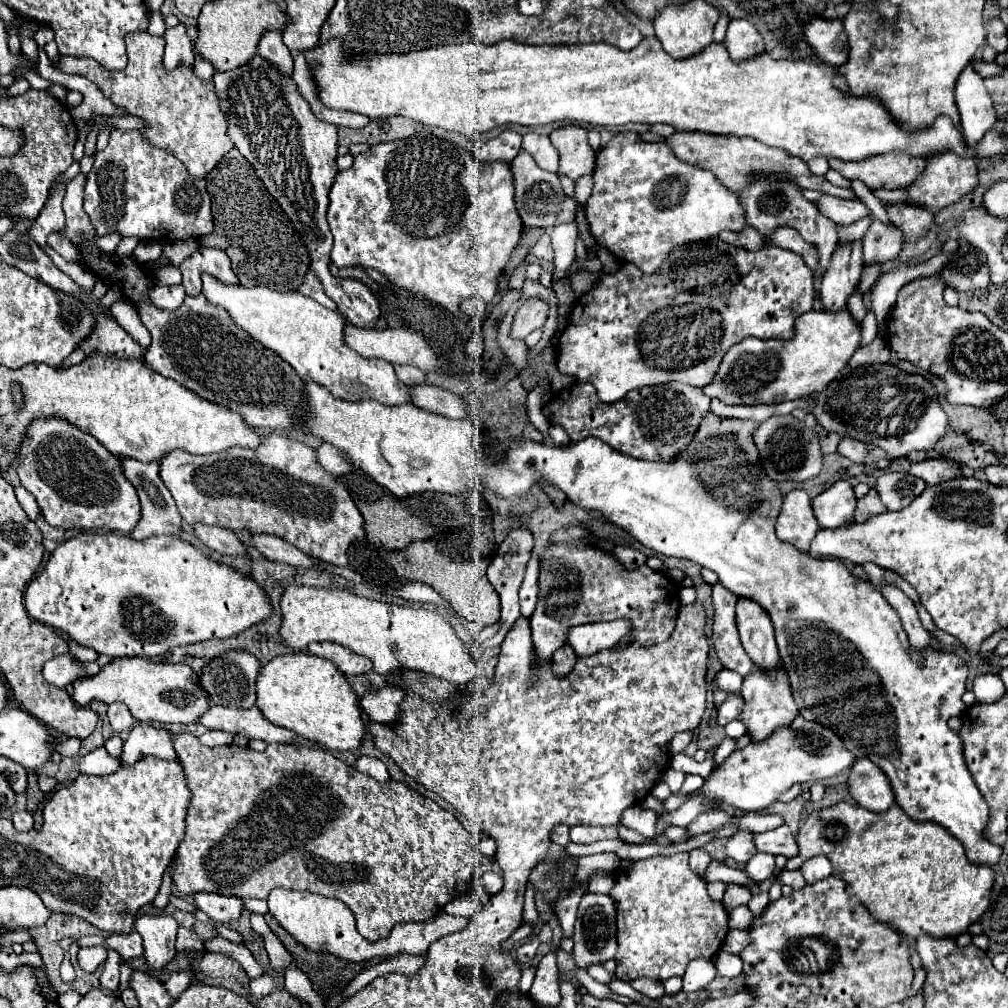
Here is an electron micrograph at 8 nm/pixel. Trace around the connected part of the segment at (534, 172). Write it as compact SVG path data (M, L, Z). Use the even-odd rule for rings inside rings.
M521 151L513 159L511 171L513 171L513 179L515 179L515 205L521 215L521 221L527 227L545 227L545 229L553 227L557 223L557 215L561 213L561 203L565 199L559 177L555 173L541 169L533 161L533 157L529 157L529 153L525 153L525 151Z

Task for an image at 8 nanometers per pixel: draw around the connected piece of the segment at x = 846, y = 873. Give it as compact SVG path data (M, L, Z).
M839 801L831 807L813 811L801 825L797 843L801 845L801 855L787 859L785 871L799 869L807 857L825 855L833 861L833 875L845 879L853 889L857 889L857 897L861 903L877 917L885 921L901 935L919 937L921 933L929 935L951 935L957 937L967 931L971 923L975 923L985 911L991 909L995 893L995 871L989 865L975 865L965 857L965 849L961 841L957 841L947 829L941 829L937 823L921 823L893 803L885 813L871 813L861 809L857 803Z

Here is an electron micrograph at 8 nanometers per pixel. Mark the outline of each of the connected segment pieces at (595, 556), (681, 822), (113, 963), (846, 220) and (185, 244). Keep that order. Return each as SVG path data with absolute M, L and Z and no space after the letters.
M547 545L539 553L541 597L529 619L535 669L553 659L553 653L567 643L567 631L575 625L627 619L629 635L633 637L633 643L641 647L651 647L671 637L679 611L679 587L675 587L671 577L649 569L647 565L627 571L613 555L587 545L575 549Z
M701 797L689 799L681 809L671 811L671 813L667 813L665 817L659 817L659 821L657 821L659 835L663 833L665 823L673 823L673 825L679 825L679 827L687 827L687 825L689 825L699 813L703 813L703 811L709 811L709 807L703 805L703 799L701 799Z
M109 949L109 957L103 965L103 975L101 975L101 987L109 993L115 993L119 987L119 963L121 957Z
M821 195L817 201L817 209L835 221L837 225L849 225L853 221L859 221L865 215L871 215L869 209L861 201L849 201L833 195Z
M189 239L189 241L171 241L167 245L163 245L163 255L167 255L167 259L173 265L179 265L181 261L185 261L185 257L189 257L189 253L193 253L193 249L197 249L199 243L197 239Z

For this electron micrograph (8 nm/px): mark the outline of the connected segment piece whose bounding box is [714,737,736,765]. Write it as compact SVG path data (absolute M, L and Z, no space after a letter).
M726 737L716 750L714 761L721 764L736 749L736 740Z

